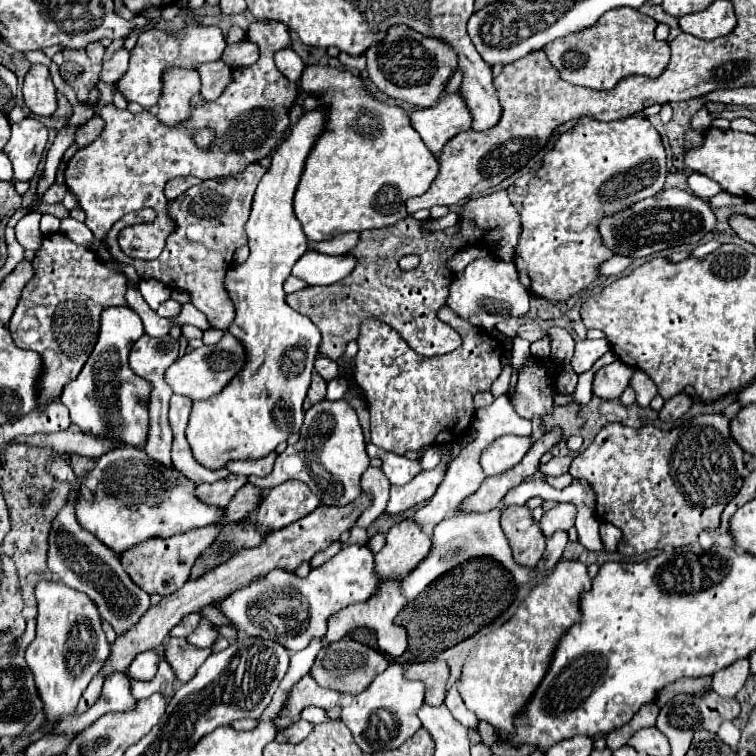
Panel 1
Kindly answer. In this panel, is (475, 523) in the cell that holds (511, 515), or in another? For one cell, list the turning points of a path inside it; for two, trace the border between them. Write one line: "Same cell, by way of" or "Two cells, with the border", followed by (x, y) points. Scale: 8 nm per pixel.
Two cells, with the border (500, 507), (501, 518), (499, 523), (513, 550), (515, 561), (519, 565), (535, 568), (543, 556)

